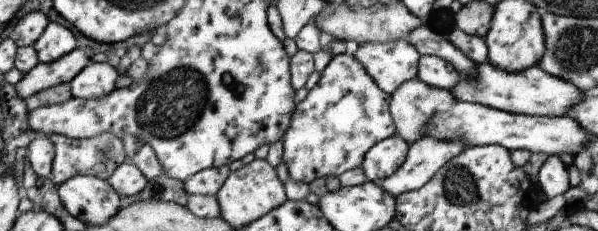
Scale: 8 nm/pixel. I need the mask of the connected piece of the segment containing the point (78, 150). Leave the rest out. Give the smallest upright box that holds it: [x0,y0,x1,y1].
[47,134,126,186]

